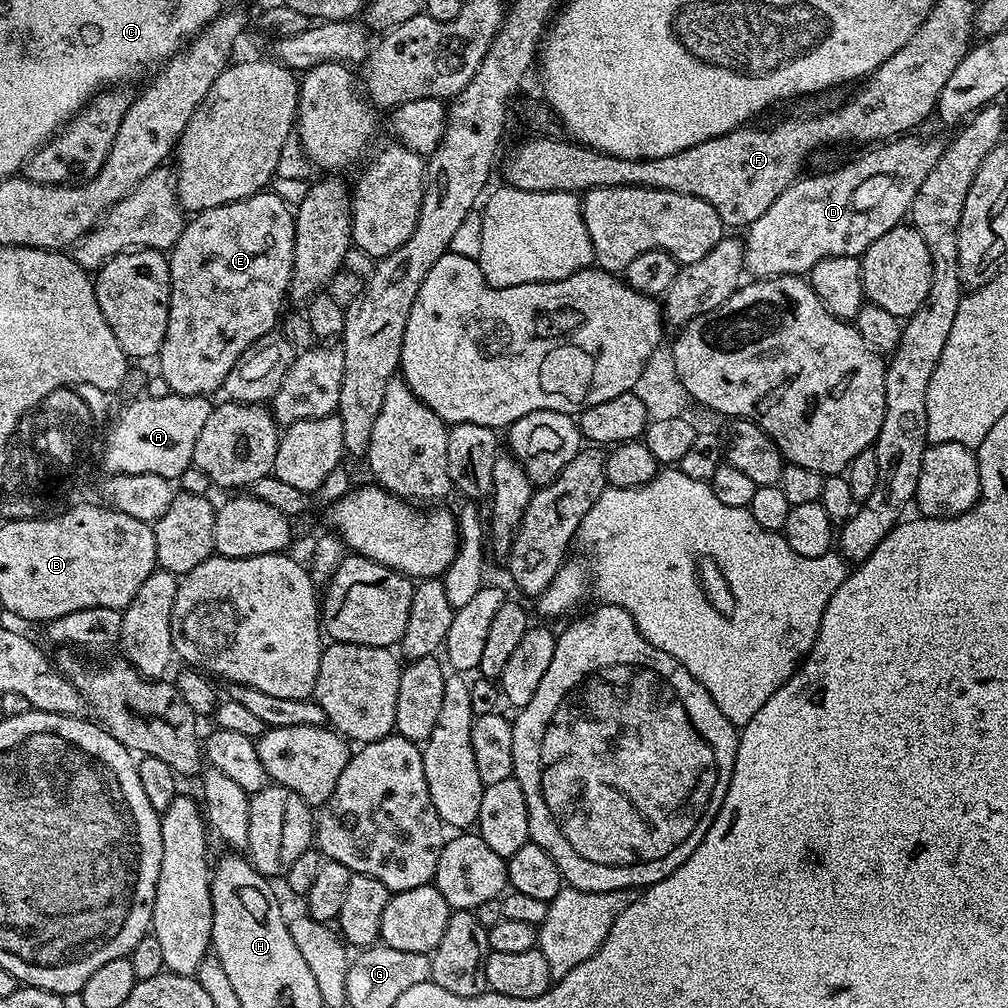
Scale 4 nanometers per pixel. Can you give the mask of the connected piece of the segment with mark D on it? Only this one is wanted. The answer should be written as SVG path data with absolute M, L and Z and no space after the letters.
M906 134L871 147L874 149L865 156L860 156L833 172L822 172L818 176L801 175L789 188L782 190L778 198L774 198L770 210L766 210L758 222L747 228L745 236L748 237L743 237L742 240L745 269L756 278L804 276L811 273L812 267L827 256L863 257L864 251L878 242L886 230L894 230L905 223L919 187L934 169L945 145L943 139L919 140L916 134Z

